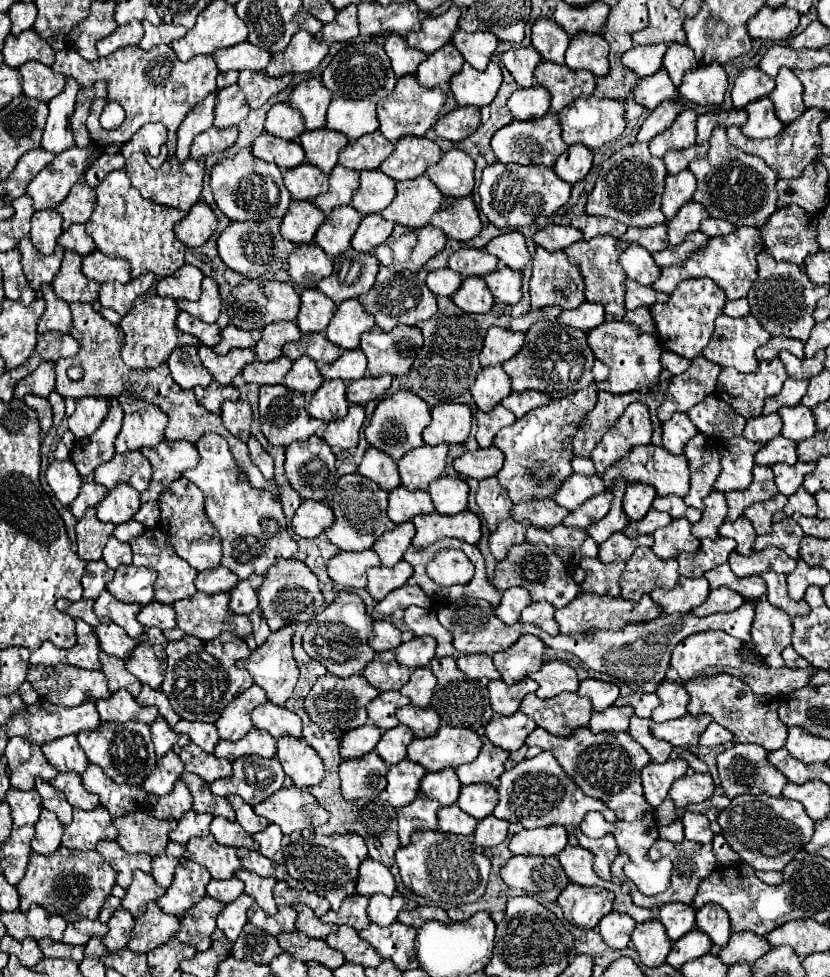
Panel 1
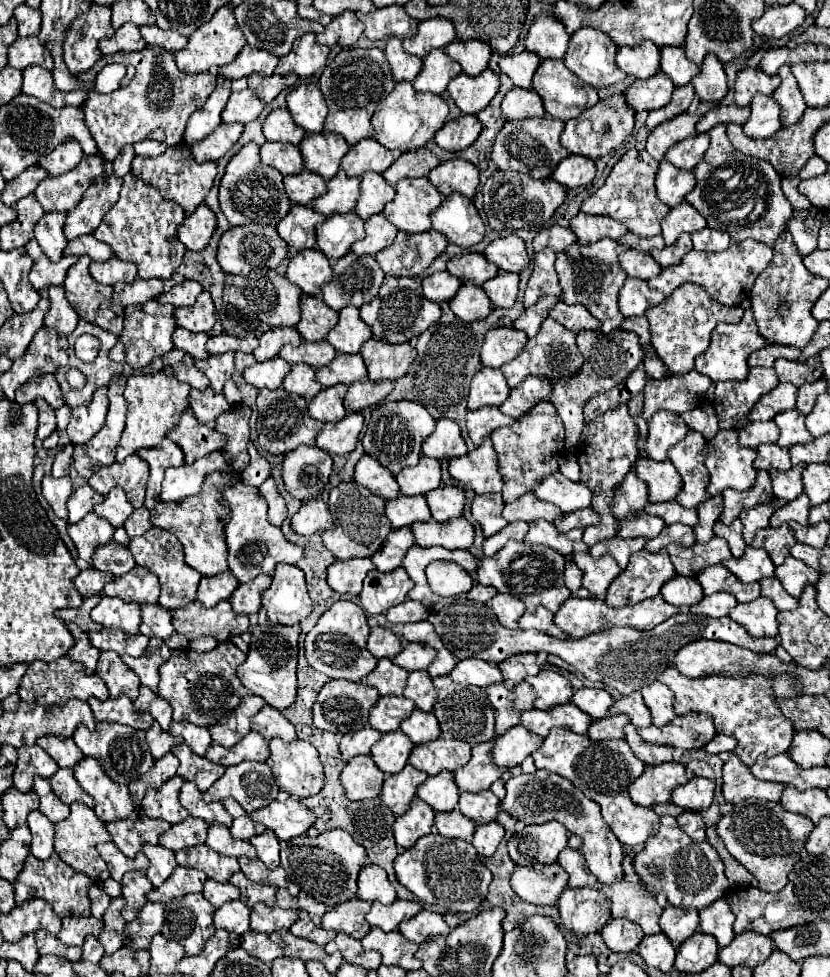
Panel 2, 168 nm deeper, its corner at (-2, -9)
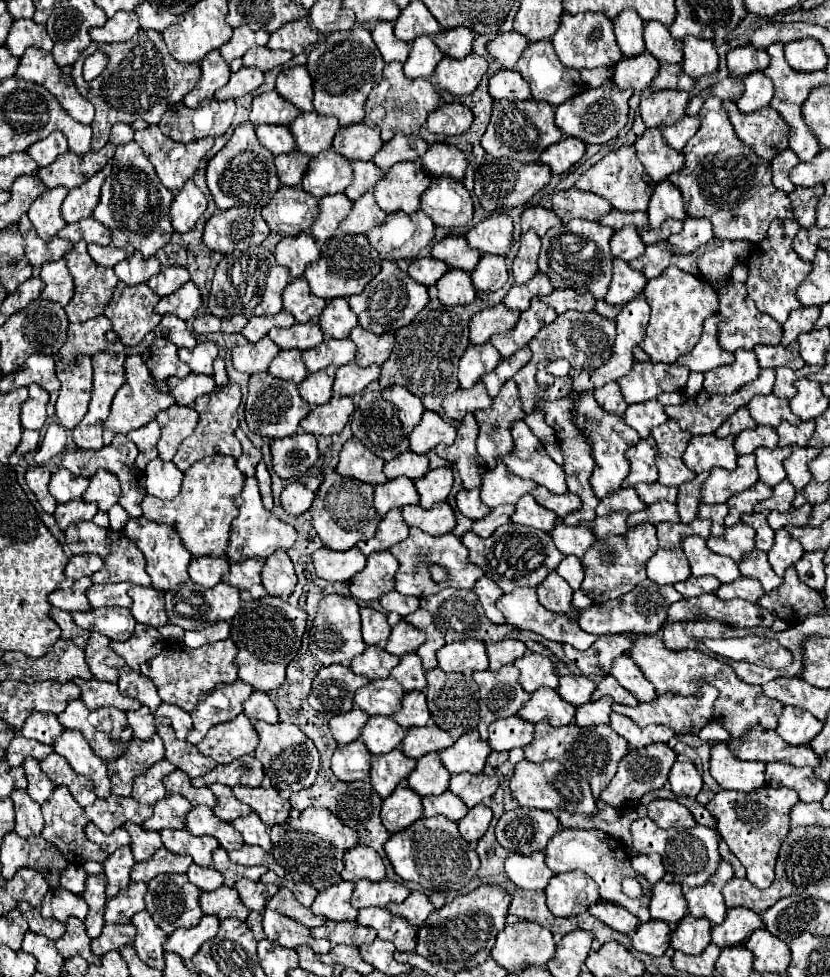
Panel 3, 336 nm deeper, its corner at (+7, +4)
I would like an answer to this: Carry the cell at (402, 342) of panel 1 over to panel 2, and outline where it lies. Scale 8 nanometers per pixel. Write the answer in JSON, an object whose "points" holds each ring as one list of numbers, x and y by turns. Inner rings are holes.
{"points":[[370,338,360,354,364,356,366,368,368,368,368,378,372,382,382,382,382,380,398,380,406,376,408,366,416,360,418,350,410,344,390,344,386,340]]}

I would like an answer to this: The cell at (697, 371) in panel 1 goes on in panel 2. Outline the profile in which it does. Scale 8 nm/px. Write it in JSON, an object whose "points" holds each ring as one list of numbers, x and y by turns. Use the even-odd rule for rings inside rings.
{"points":[[690,370,682,376,666,376,664,380,652,380,644,388,644,412,642,416,650,420,658,410,670,410,674,414,684,414,690,408,698,408,712,380,702,376,698,370]]}

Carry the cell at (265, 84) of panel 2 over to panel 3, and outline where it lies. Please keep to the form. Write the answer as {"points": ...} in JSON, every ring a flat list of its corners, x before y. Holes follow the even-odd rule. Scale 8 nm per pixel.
{"points":[[253,47,243,55,243,65,245,67,257,67,265,73,273,67,285,65,291,57,293,55,289,51,271,51,267,47]]}

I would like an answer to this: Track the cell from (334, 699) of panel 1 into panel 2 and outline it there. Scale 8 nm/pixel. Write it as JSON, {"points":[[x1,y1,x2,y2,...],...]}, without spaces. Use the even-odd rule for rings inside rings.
{"points":[[330,680,322,686,322,690,318,692,318,698,314,702,314,726,318,730,334,732,334,734,346,734,346,732,362,730,368,722,368,712,374,708,378,698,380,698,380,694,362,682]]}

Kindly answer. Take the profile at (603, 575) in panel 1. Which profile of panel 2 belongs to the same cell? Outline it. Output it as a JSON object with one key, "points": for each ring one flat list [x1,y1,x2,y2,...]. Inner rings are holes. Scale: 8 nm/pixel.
{"points":[[576,554,572,560,582,570,582,586,588,588,594,598,604,598,606,588,622,574,622,568,610,556,594,560,590,554]]}

